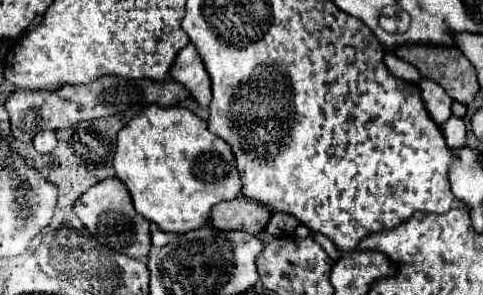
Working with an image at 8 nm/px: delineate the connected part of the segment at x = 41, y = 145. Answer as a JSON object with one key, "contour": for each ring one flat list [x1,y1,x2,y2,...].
{"contour":[[44,130,44,132,38,132,32,142,40,154,50,154,56,148,56,134,52,130]]}

